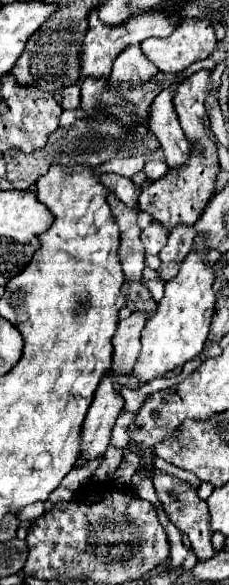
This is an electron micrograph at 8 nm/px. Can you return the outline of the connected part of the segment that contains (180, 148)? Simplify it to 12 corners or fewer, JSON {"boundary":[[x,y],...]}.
{"boundary":[[182,77],[150,105],[150,129],[160,139],[168,167],[190,155],[172,105]]}

